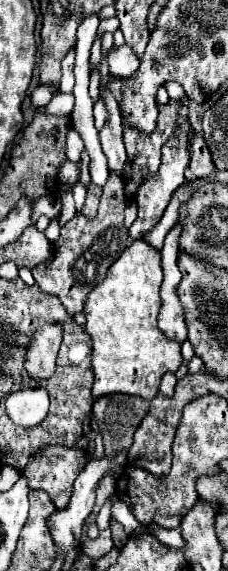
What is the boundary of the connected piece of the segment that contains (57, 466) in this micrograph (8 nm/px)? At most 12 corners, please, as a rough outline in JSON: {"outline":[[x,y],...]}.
{"outline":[[43,447],[23,475],[57,509],[69,503],[73,481],[89,455]]}

